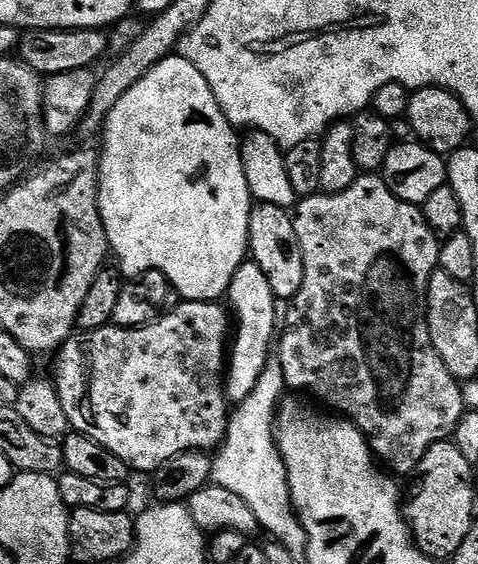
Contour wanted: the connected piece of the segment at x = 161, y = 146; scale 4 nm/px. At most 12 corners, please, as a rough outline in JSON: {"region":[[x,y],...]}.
{"region":[[178,56],[103,124],[119,273],[219,302],[249,258],[240,135]]}

